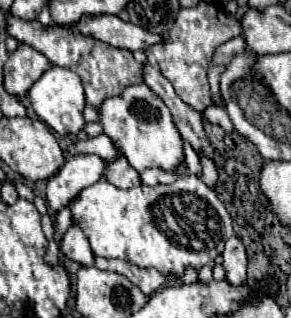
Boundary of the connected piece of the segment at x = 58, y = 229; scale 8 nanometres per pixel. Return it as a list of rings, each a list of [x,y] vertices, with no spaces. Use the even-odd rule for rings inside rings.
[[[67,204],[67,206],[63,206],[63,208],[59,210],[59,214],[57,214],[57,222],[55,222],[55,238],[61,240],[63,232],[65,232],[69,226],[71,226],[71,218],[69,218],[69,204]]]

